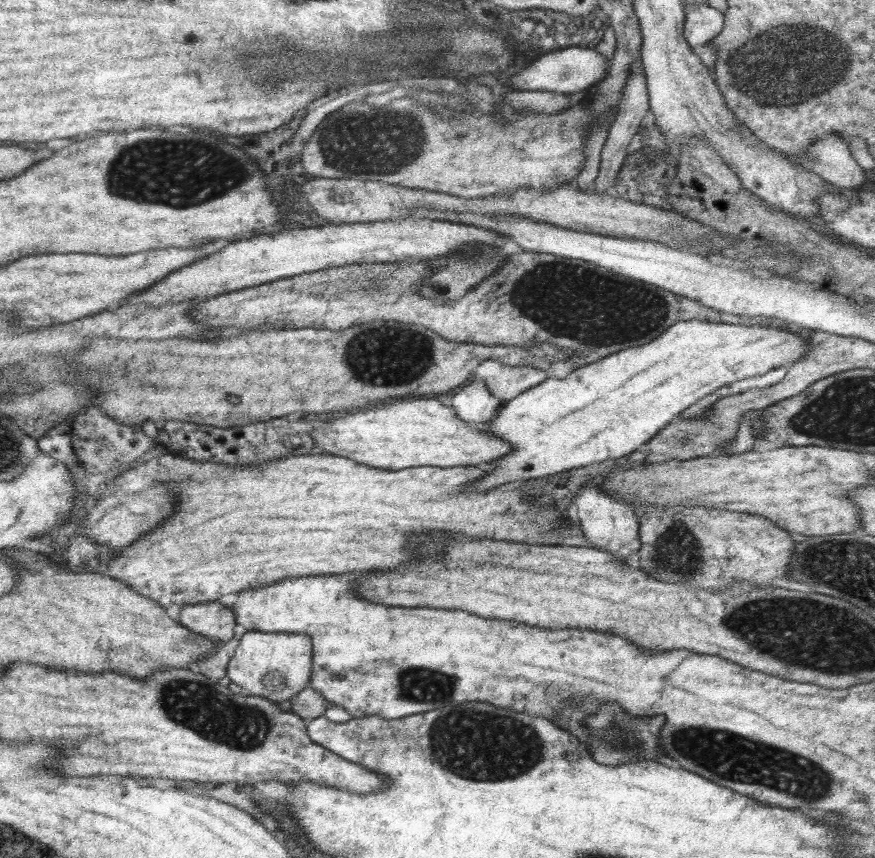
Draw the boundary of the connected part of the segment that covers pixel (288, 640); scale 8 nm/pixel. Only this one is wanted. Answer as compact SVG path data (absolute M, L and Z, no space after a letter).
M247 631L227 666L228 678L241 686L243 694L266 698L277 704L309 686L313 644L307 634Z

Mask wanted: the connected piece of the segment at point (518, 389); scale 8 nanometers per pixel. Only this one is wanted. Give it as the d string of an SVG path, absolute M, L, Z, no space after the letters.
M497 360L481 362L473 373L472 380L485 382L490 394L504 401L548 379L544 366L506 366Z

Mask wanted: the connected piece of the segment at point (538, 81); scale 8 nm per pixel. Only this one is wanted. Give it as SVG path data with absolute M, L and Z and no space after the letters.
M584 46L555 50L530 62L526 68L522 68L520 72L513 75L508 80L508 84L518 91L548 91L558 92L558 94L576 94L585 91L590 93L597 83L606 78L610 61L611 58L605 58L597 50Z

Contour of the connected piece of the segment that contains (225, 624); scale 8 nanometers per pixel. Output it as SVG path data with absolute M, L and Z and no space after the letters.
M218 601L190 604L180 610L180 623L196 634L226 643L236 628L234 611Z

